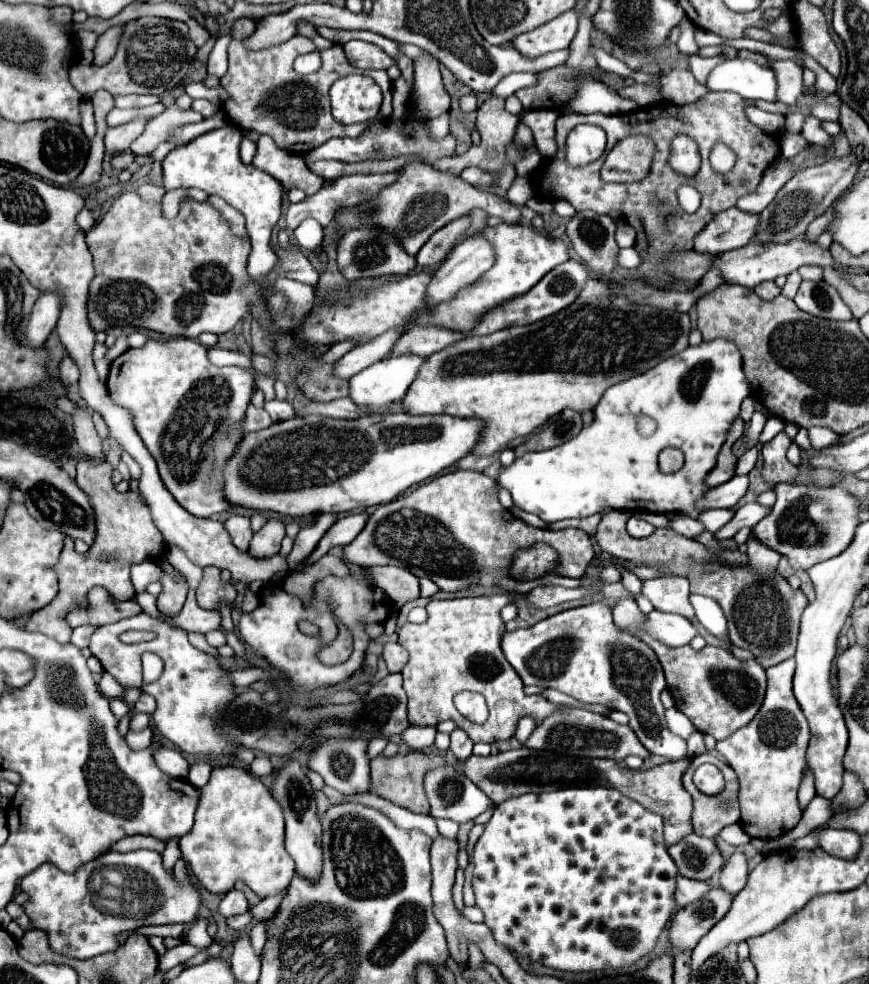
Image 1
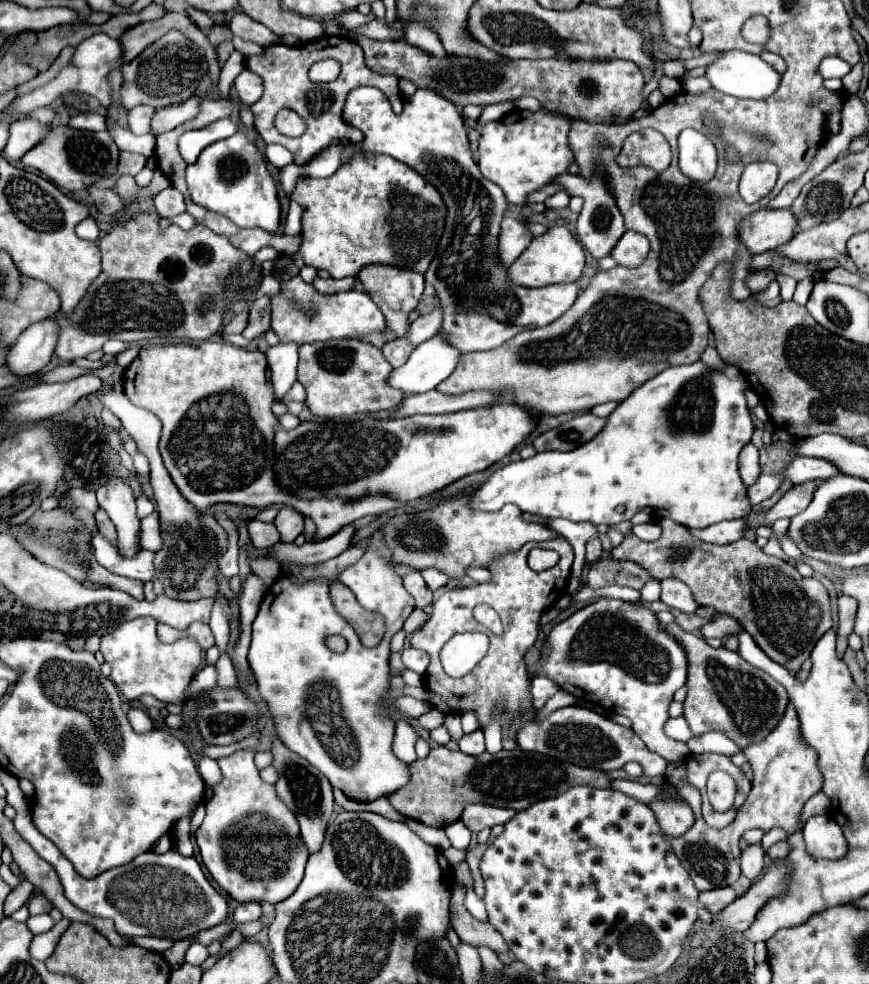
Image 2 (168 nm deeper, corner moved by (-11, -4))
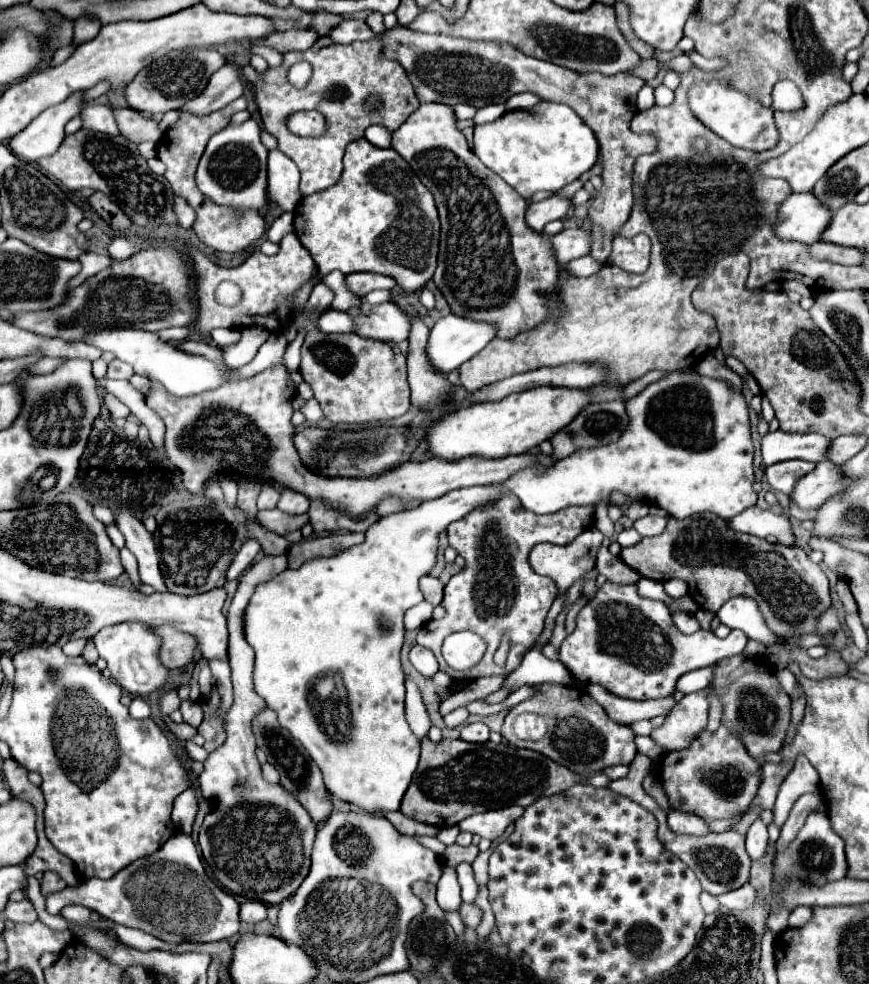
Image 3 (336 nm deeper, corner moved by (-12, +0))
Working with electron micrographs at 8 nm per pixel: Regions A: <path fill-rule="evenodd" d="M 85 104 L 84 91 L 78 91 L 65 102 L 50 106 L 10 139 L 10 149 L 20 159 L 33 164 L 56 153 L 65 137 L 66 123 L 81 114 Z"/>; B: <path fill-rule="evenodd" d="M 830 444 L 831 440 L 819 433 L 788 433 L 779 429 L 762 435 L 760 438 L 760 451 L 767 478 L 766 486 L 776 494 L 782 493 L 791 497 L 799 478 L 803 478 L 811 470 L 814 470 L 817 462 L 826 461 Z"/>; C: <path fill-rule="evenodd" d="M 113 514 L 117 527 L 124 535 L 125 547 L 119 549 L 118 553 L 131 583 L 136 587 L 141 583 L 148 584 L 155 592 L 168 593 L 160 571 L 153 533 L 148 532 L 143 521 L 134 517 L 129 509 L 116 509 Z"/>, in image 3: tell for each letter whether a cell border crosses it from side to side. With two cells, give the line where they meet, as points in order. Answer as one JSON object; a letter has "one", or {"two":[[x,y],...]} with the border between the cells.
{"A":"one","B":{"two":[[816,463],[814,461],[793,458],[777,461],[764,467]]},"C":{"two":[[124,547],[135,558],[141,582]]}}

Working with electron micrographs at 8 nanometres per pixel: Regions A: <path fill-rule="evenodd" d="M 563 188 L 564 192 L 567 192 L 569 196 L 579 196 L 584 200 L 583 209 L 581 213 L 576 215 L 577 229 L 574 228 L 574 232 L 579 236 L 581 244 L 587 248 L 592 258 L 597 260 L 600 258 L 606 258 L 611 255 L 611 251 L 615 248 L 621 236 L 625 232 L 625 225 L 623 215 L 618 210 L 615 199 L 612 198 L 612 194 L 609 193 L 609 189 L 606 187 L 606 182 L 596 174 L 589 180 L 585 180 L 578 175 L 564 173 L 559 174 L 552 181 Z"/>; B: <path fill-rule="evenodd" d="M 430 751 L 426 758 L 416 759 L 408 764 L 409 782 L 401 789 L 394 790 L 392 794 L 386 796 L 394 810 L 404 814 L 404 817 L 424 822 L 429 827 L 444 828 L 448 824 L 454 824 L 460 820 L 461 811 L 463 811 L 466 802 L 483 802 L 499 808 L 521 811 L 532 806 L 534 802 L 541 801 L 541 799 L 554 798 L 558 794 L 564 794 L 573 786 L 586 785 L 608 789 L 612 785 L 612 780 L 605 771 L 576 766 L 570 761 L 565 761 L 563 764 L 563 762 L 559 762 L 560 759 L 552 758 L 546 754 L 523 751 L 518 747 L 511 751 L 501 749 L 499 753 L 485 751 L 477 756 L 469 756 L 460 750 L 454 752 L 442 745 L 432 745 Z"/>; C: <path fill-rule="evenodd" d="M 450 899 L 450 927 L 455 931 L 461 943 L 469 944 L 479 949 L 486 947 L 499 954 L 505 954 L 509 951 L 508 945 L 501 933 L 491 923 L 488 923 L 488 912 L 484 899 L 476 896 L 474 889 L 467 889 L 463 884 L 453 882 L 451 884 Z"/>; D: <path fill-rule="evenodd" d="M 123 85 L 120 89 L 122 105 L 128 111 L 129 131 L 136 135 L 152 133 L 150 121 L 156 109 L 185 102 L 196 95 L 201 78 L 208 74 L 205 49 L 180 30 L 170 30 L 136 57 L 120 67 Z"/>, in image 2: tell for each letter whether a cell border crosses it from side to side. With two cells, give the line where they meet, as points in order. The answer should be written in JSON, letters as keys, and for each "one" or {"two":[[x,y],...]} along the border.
{"A":"one","B":"one","C":{"two":[[466,888],[464,897],[466,909],[475,918],[487,921]]},"D":{"two":[[155,109],[148,104],[137,104],[128,111]]}}

